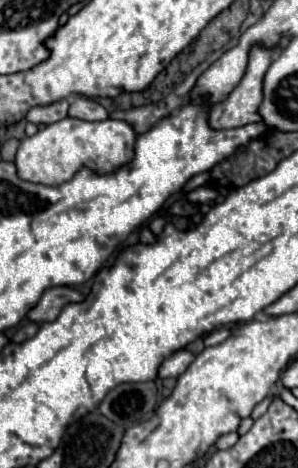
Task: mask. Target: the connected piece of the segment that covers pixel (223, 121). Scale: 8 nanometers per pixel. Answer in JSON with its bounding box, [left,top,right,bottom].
[209,47,273,129]

